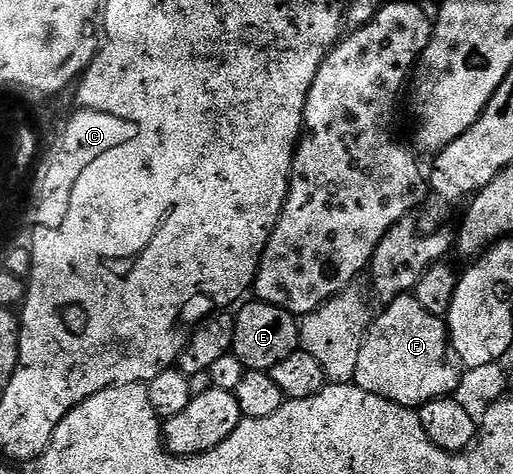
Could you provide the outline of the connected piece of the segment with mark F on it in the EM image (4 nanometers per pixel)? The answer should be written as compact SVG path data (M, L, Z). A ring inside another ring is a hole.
M415 293L403 294L383 307L381 314L375 315L368 327L362 348L358 352L358 368L354 385L365 390L367 394L382 396L382 400L390 400L399 406L419 408L426 402L455 395L459 386L461 371L448 363L450 359L450 339L444 318L434 316L418 304Z

